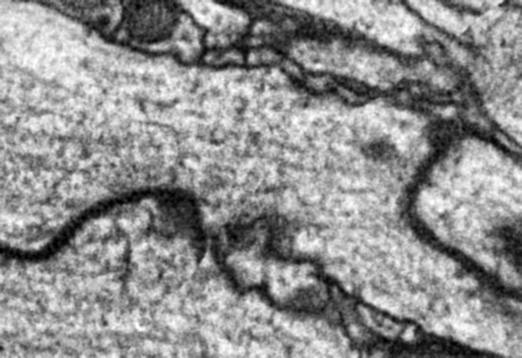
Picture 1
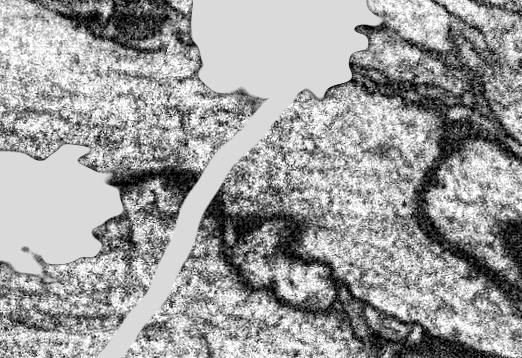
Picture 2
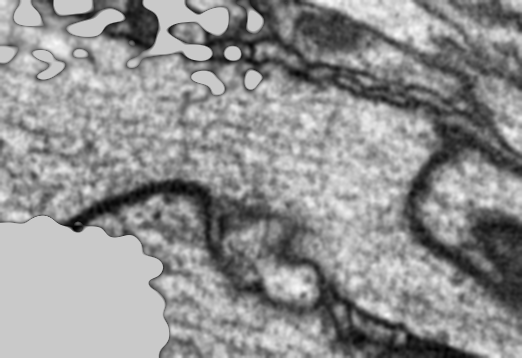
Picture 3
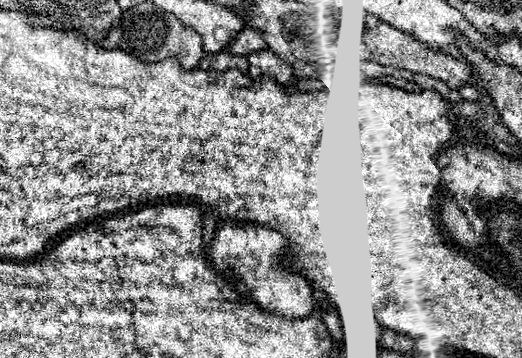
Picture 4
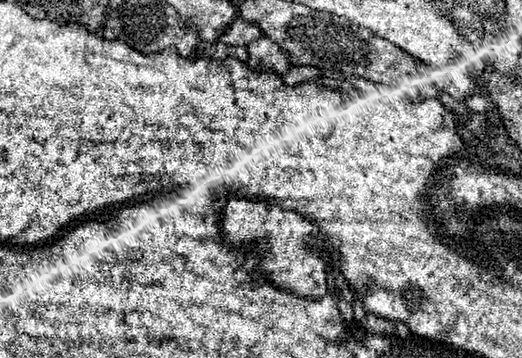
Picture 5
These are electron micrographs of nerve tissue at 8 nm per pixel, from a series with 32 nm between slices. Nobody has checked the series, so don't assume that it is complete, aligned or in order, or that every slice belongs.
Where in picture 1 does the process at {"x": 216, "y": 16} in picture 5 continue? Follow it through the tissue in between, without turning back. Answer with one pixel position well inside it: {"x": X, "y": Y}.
{"x": 225, "y": 26}

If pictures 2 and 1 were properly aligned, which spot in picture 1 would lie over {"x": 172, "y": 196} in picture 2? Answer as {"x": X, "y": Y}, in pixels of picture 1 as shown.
{"x": 168, "y": 216}

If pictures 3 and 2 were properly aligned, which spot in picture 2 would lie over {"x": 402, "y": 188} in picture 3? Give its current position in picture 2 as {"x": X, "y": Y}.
{"x": 415, "y": 184}

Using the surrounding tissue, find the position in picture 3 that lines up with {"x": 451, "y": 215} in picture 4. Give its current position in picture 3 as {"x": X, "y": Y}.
{"x": 433, "y": 212}

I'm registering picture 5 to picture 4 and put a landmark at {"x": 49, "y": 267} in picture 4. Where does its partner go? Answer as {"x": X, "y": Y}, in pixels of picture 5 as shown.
{"x": 56, "y": 258}

